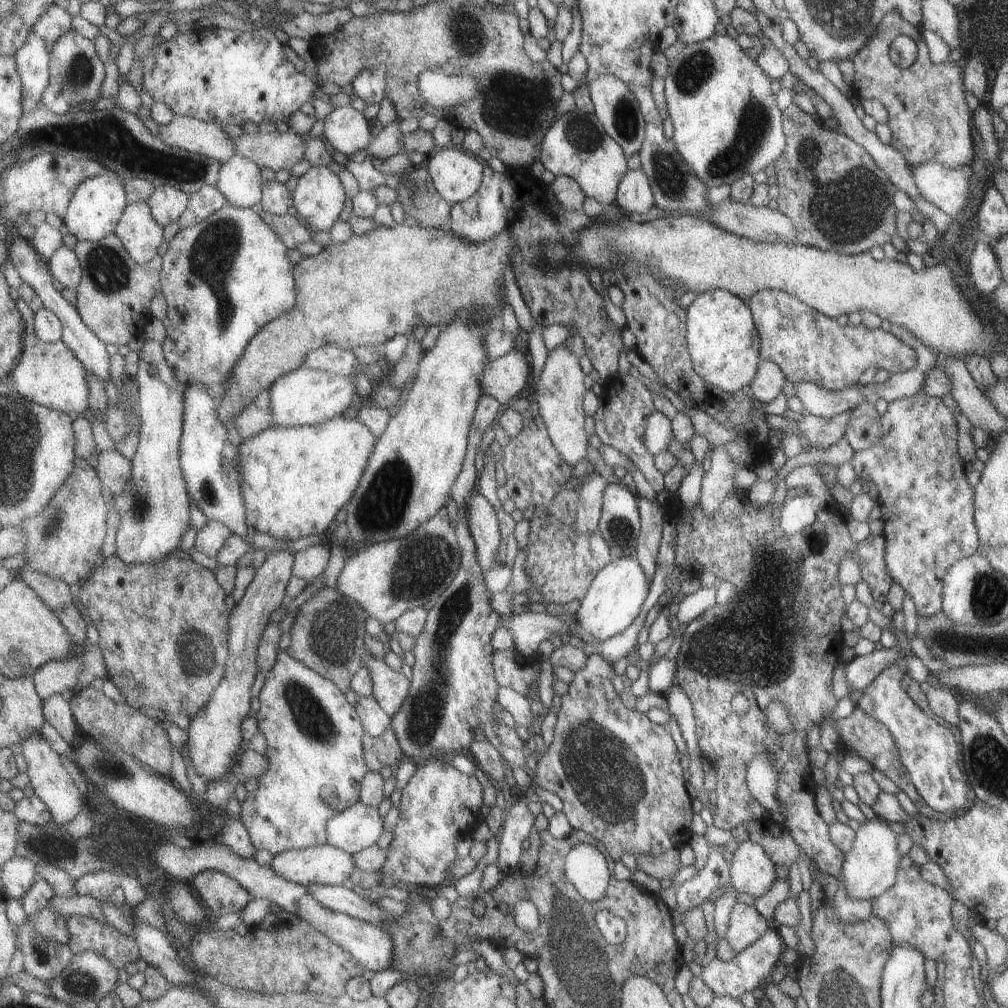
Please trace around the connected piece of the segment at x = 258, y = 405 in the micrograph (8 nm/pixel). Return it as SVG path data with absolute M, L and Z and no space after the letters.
M263 390L261 394L237 418L234 426L242 440L261 434L265 429L273 427L273 412L271 412L271 394Z

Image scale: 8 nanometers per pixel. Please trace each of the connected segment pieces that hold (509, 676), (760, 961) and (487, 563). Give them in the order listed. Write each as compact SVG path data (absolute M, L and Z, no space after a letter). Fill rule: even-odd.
M515 648L495 651L492 657L494 679L499 686L511 688L526 696L533 684L539 680L540 666L536 657L523 658Z
M771 925L767 932L763 933L753 944L749 944L742 951L735 953L729 961L719 960L717 957L701 967L700 977L714 996L729 996L739 999L745 992L751 992L754 988L762 987L769 977L773 967L778 963L778 958L783 946L781 939Z
M478 491L467 500L467 524L478 550L479 566L485 571L497 568L500 564L497 562L497 518L489 501Z

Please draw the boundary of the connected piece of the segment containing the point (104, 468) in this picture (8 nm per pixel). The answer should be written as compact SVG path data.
M114 448L99 451L99 462L96 470L99 478L102 478L103 488L115 496L125 492L125 488L133 476L131 459L125 458L119 450Z

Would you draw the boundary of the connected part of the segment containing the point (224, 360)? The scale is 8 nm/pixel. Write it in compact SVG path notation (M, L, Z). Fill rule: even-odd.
M233 205L223 206L221 210L213 212L211 216L205 218L203 222L180 229L170 241L169 250L165 253L162 262L162 293L166 296L168 302L167 318L164 318L165 326L168 330L167 338L162 342L163 350L167 358L167 364L171 370L175 370L175 376L179 382L189 386L191 384L201 384L209 388L213 385L225 385L231 378L237 362L242 358L247 345L254 340L254 336L259 334L262 328L265 328L269 322L277 320L279 316L285 316L293 304L297 304L295 296L298 294L298 287L294 276L295 264L287 256L288 246L271 230L271 226L259 216L257 207L241 208Z

